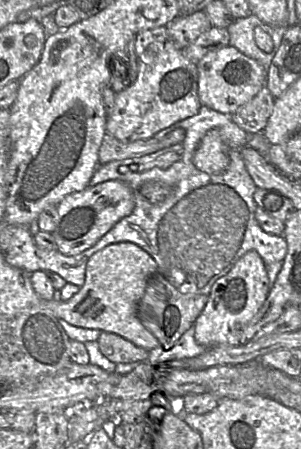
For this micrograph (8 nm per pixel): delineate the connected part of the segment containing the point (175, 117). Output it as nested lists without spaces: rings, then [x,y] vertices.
[[[167,40],[148,47],[149,62],[138,59],[136,80],[115,95],[112,114],[107,116],[106,132],[121,142],[151,139],[159,131],[196,115],[202,106],[198,96],[197,62],[189,60],[183,50]]]

